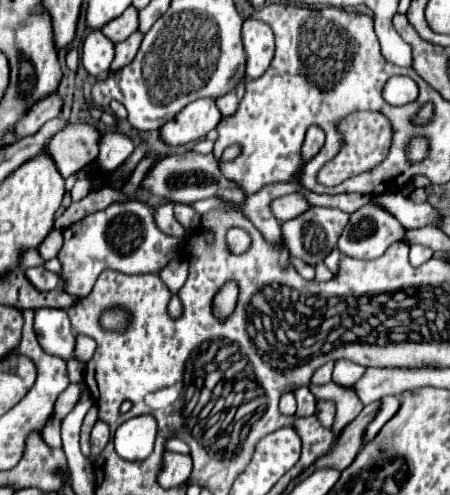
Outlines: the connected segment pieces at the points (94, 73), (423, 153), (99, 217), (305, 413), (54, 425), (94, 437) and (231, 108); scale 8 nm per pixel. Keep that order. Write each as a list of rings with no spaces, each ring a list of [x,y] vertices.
[[[91,31],[83,41],[81,65],[91,77],[103,77],[109,71],[113,55],[113,43],[101,31]]]
[[[411,137],[405,151],[407,151],[409,163],[413,163],[413,165],[421,163],[429,153],[429,139],[427,137]]]
[[[141,201],[113,203],[103,211],[91,213],[63,231],[65,243],[57,255],[61,261],[63,291],[77,297],[87,297],[103,269],[123,271],[127,275],[159,273],[171,259],[179,255],[183,241],[163,235],[153,221],[153,207]]]
[[[309,387],[295,389],[297,397],[297,417],[309,417],[315,413],[315,395],[309,391]]]
[[[49,417],[49,419],[47,419],[47,425],[43,427],[41,439],[43,439],[49,447],[61,447],[61,419]]]
[[[97,421],[91,431],[91,457],[101,455],[107,441],[109,441],[109,425],[103,421]]]
[[[241,81],[231,93],[227,93],[227,95],[223,95],[223,97],[219,97],[219,99],[215,101],[223,117],[229,117],[229,115],[233,115],[233,113],[237,111],[239,101],[243,99],[243,93],[245,93],[245,81]]]

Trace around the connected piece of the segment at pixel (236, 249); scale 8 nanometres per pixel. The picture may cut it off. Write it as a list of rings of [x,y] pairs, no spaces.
[[[233,227],[227,231],[227,247],[231,249],[231,253],[245,253],[249,245],[251,245],[251,237],[243,229]]]

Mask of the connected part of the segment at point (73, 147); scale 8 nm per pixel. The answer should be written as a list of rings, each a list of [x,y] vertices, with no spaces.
[[[81,121],[67,123],[67,129],[61,129],[55,133],[55,137],[51,137],[47,151],[53,157],[59,173],[67,179],[97,159],[99,139],[99,129]]]

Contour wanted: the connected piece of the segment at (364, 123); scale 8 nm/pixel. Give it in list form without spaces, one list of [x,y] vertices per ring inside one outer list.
[[[371,111],[351,113],[337,123],[337,129],[343,135],[343,145],[341,145],[339,153],[331,161],[325,163],[323,171],[317,173],[317,179],[321,181],[321,185],[329,187],[337,186],[347,177],[375,167],[377,161],[381,163],[387,157],[387,151],[389,151],[389,145],[391,145],[391,139],[389,139],[391,127],[389,127],[389,121],[381,117],[381,113],[371,113]]]

